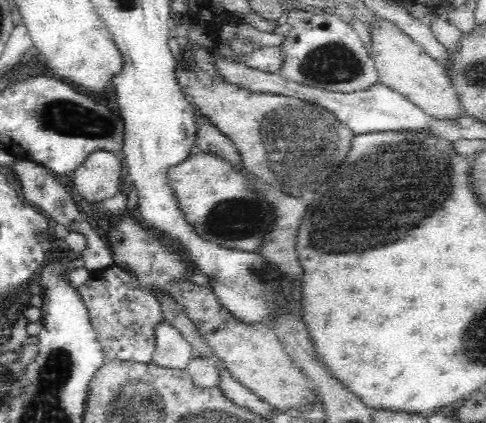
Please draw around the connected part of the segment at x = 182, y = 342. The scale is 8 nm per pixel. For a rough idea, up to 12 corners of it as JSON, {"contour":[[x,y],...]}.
{"contour":[[170,324],[156,329],[152,363],[186,370],[196,357],[180,330]]}

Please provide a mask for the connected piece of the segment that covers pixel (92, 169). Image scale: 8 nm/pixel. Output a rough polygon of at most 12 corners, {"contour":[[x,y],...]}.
{"contour":[[88,154],[72,173],[79,195],[94,203],[120,185],[120,154]]}

